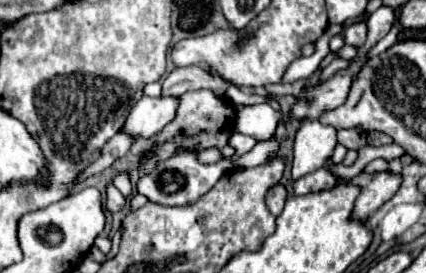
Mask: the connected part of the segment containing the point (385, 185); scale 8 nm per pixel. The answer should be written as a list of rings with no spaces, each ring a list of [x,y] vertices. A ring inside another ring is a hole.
[[[361,172],[359,176],[351,178],[349,184],[361,188],[361,194],[355,200],[351,218],[365,222],[369,214],[373,214],[397,192],[397,188],[401,186],[401,176],[389,174],[389,172],[377,172],[377,174]]]

